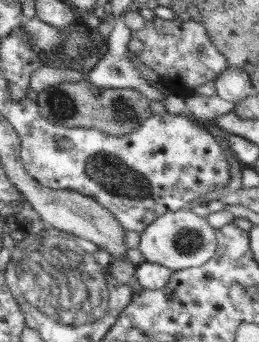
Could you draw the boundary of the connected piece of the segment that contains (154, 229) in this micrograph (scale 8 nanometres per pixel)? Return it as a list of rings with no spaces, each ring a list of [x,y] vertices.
[[[190,207],[182,208],[178,212],[167,212],[153,220],[152,224],[141,231],[139,250],[143,258],[151,264],[161,264],[162,267],[169,268],[172,272],[195,268],[204,265],[210,258],[213,258],[217,250],[216,230],[210,226],[205,217],[194,214]]]

